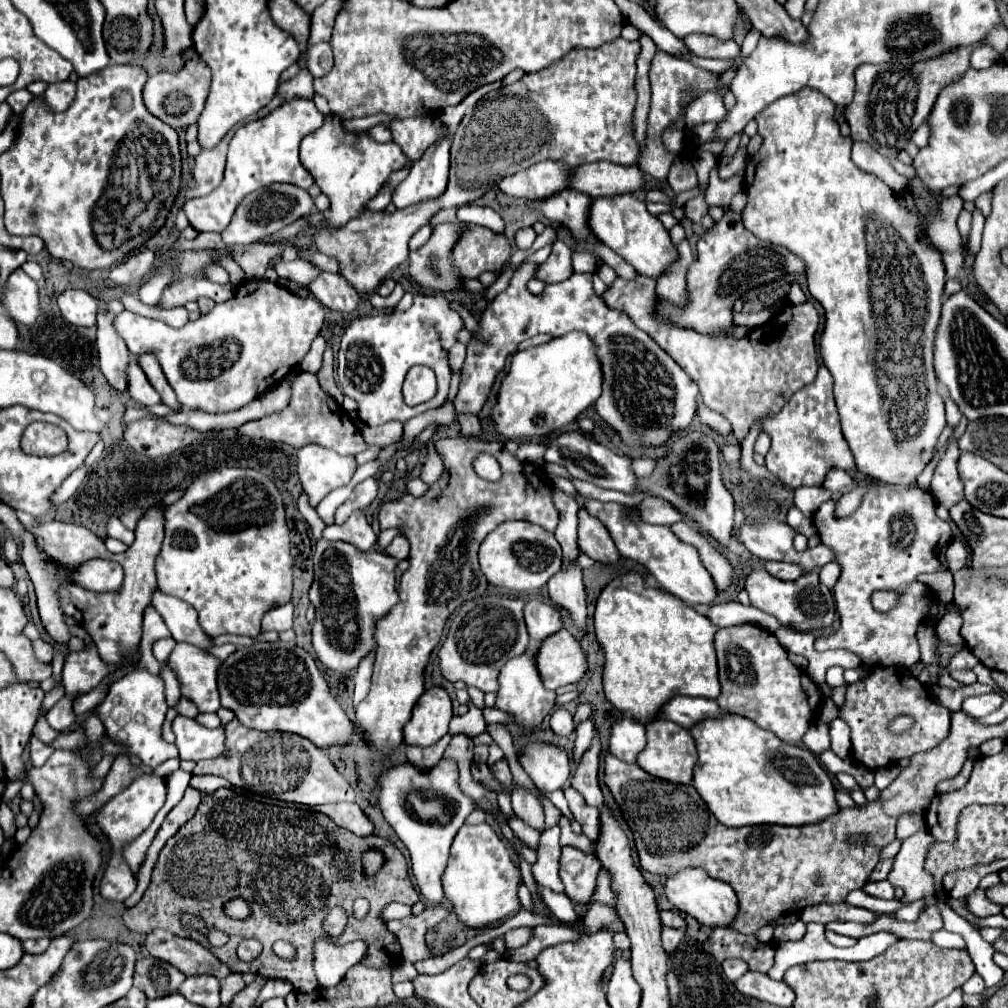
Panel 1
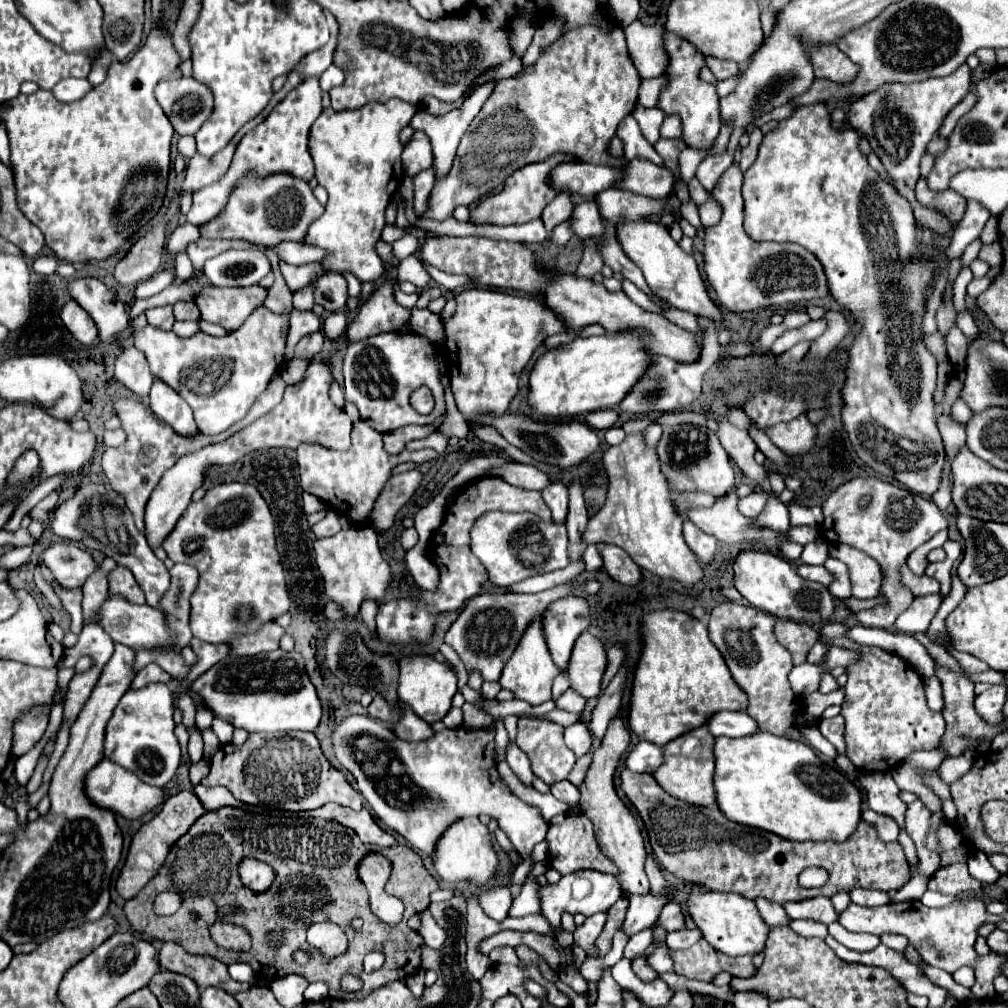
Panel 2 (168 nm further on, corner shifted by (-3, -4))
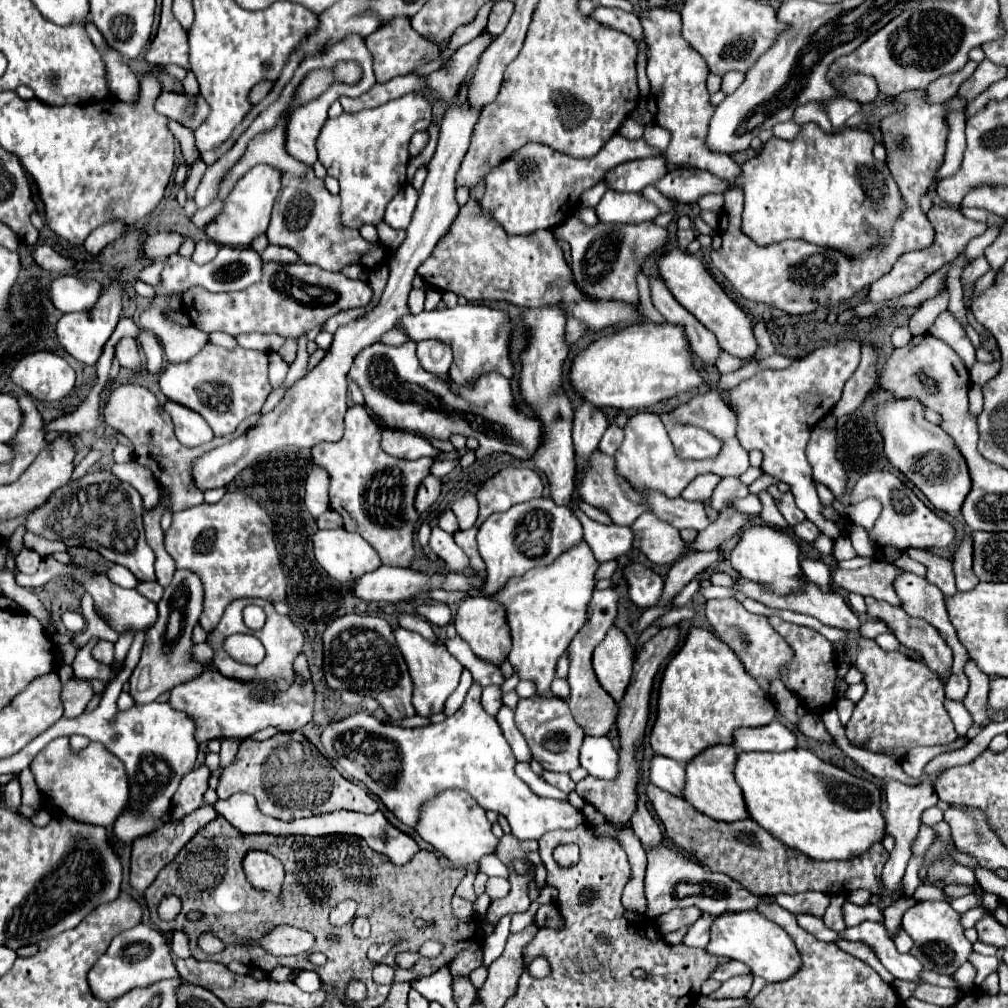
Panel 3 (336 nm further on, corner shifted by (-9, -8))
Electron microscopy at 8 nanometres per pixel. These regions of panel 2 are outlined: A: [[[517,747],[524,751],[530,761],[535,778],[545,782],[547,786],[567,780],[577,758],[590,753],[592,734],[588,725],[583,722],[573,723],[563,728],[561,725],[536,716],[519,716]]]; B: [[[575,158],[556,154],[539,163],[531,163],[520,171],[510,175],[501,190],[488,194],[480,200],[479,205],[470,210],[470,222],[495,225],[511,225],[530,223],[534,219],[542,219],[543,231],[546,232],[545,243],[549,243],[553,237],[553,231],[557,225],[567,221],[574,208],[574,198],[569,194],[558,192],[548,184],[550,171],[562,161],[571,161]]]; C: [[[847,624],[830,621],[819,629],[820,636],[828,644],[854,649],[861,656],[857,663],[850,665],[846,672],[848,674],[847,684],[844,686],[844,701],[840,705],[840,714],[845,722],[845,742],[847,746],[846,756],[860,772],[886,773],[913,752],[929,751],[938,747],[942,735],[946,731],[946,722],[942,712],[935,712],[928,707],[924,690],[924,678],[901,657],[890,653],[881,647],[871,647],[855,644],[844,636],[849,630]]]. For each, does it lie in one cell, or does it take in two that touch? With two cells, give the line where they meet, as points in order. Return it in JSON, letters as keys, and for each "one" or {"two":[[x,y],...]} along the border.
{"A":{"two":[[564,728],[562,730],[563,742],[578,757]]},"B":{"two":[[558,192],[544,207],[540,217]]},"C":"one"}

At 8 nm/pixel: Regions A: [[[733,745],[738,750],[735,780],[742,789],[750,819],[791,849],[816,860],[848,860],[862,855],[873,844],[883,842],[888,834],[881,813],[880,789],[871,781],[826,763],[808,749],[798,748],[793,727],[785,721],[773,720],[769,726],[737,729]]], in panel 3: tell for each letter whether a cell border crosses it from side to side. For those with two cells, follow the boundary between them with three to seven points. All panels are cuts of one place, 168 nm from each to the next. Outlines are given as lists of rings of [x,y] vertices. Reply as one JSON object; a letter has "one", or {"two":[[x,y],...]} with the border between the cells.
{"A":{"two":[[797,748],[780,752],[738,752]]}}

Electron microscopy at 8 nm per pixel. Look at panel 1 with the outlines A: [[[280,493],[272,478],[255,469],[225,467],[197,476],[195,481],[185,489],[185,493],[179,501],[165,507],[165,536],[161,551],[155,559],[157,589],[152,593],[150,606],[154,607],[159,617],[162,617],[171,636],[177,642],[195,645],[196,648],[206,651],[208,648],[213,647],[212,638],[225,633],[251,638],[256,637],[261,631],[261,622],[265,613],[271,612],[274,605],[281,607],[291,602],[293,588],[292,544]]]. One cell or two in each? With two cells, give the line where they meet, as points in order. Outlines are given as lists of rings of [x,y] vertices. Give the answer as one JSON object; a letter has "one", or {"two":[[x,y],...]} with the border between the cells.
{"A":{"two":[[157,589],[184,600],[195,611],[199,626],[211,638]]}}

